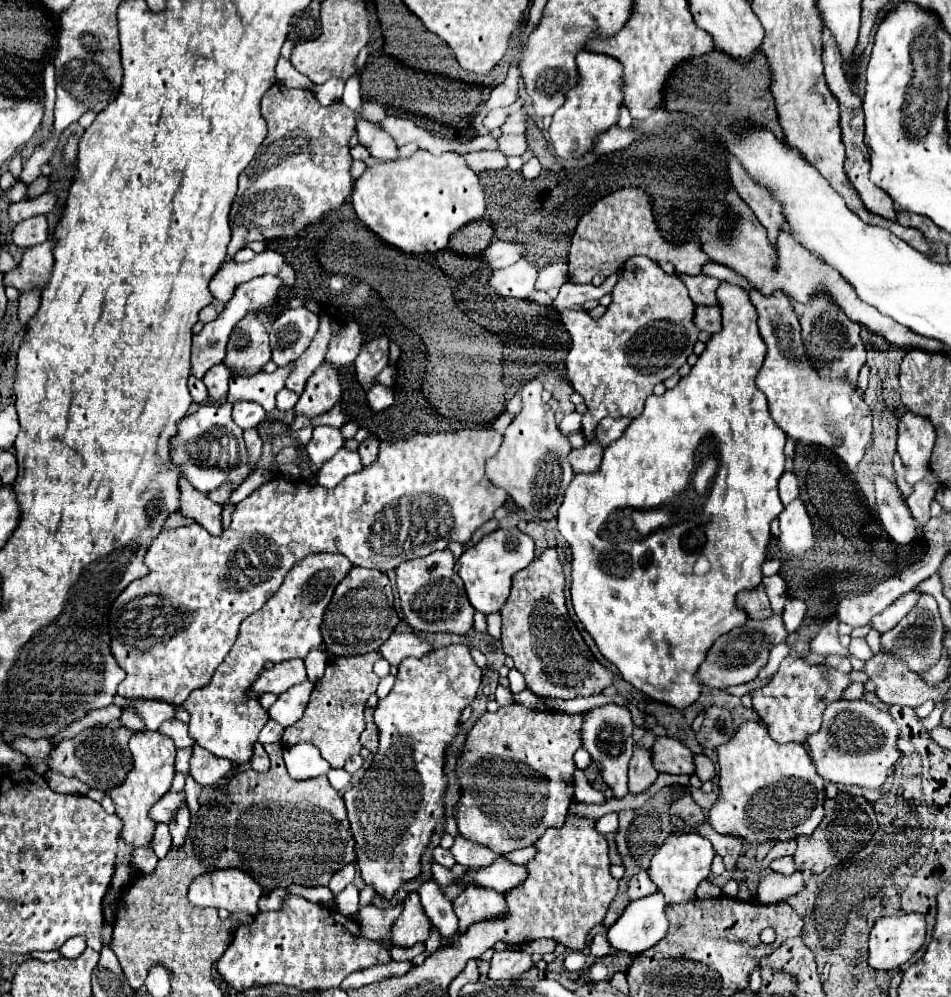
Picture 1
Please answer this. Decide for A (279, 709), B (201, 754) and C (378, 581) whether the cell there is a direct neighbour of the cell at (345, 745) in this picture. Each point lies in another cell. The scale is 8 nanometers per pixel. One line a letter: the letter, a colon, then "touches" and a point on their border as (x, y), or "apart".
A: touches (305, 708)
B: apart
C: touches (356, 655)

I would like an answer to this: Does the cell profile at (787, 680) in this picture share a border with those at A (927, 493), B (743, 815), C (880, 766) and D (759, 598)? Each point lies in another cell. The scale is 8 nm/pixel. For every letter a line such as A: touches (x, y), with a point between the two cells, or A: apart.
A: apart
B: touches (775, 739)
C: touches (823, 719)
D: apart

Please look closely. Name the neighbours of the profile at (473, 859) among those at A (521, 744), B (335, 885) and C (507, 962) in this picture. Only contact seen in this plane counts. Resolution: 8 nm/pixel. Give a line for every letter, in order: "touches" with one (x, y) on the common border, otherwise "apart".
A: touches (480, 845)
B: apart
C: apart

